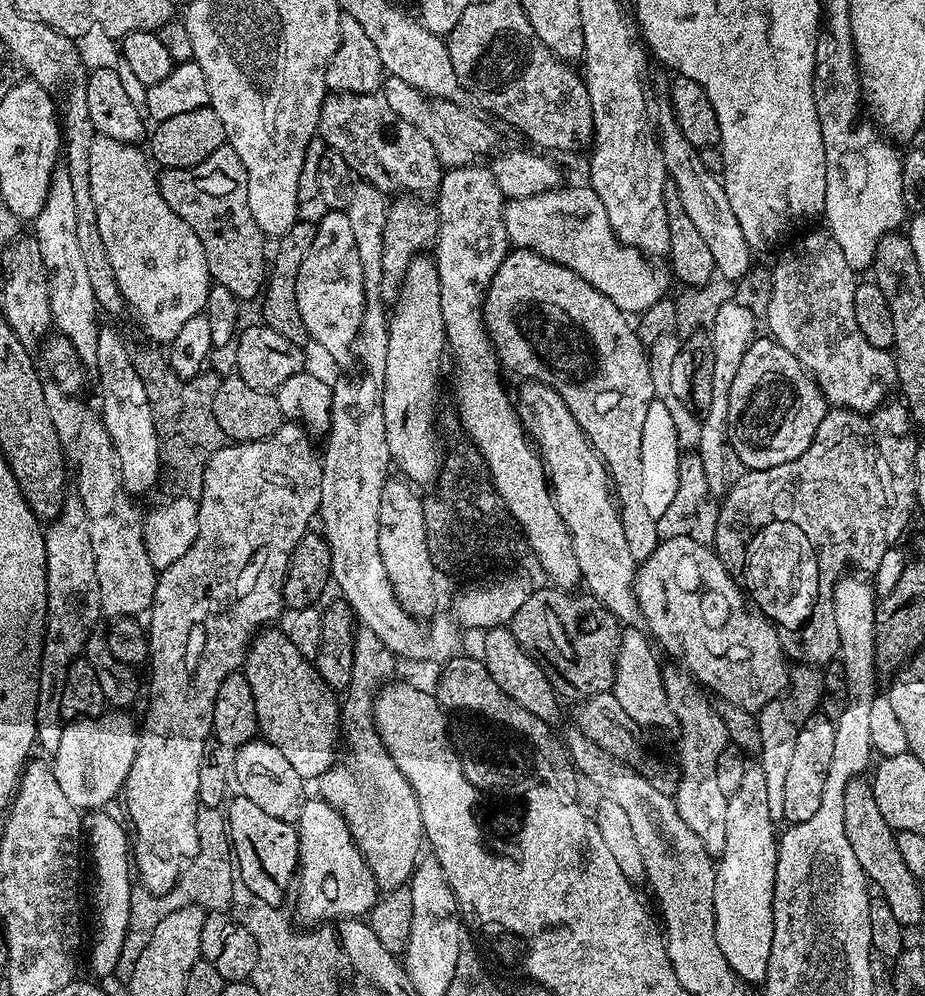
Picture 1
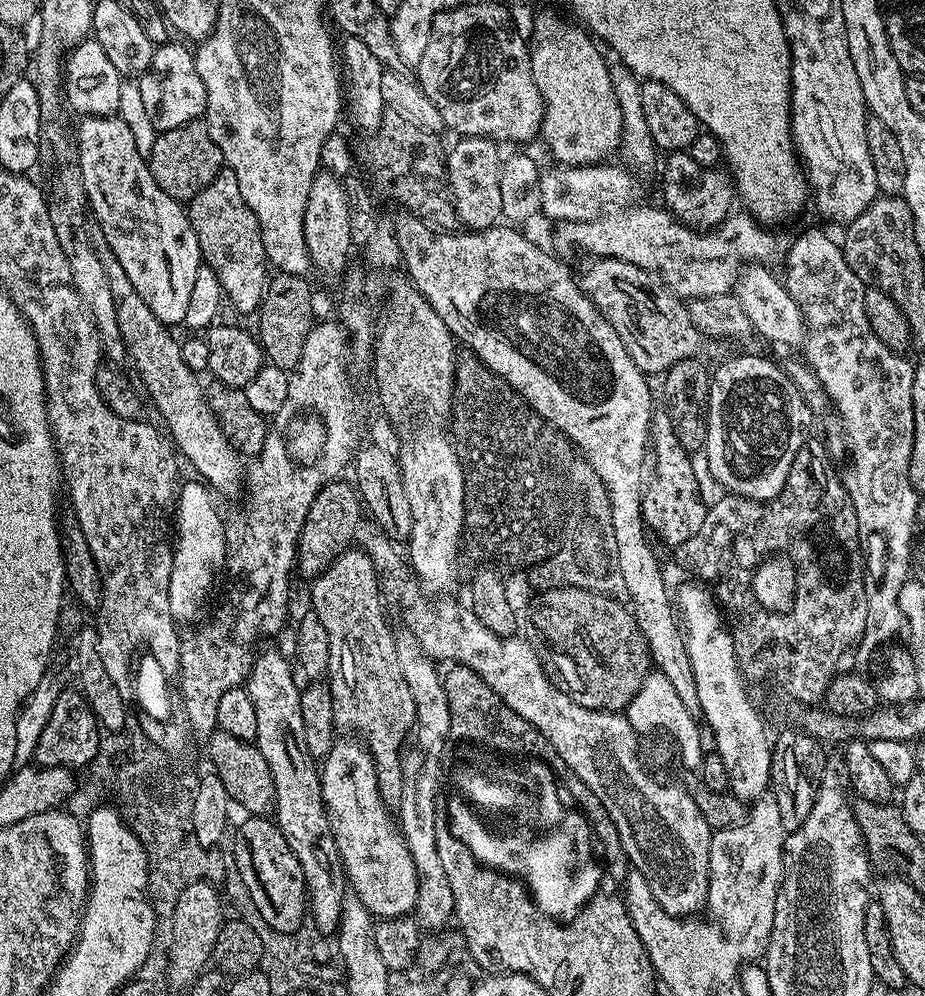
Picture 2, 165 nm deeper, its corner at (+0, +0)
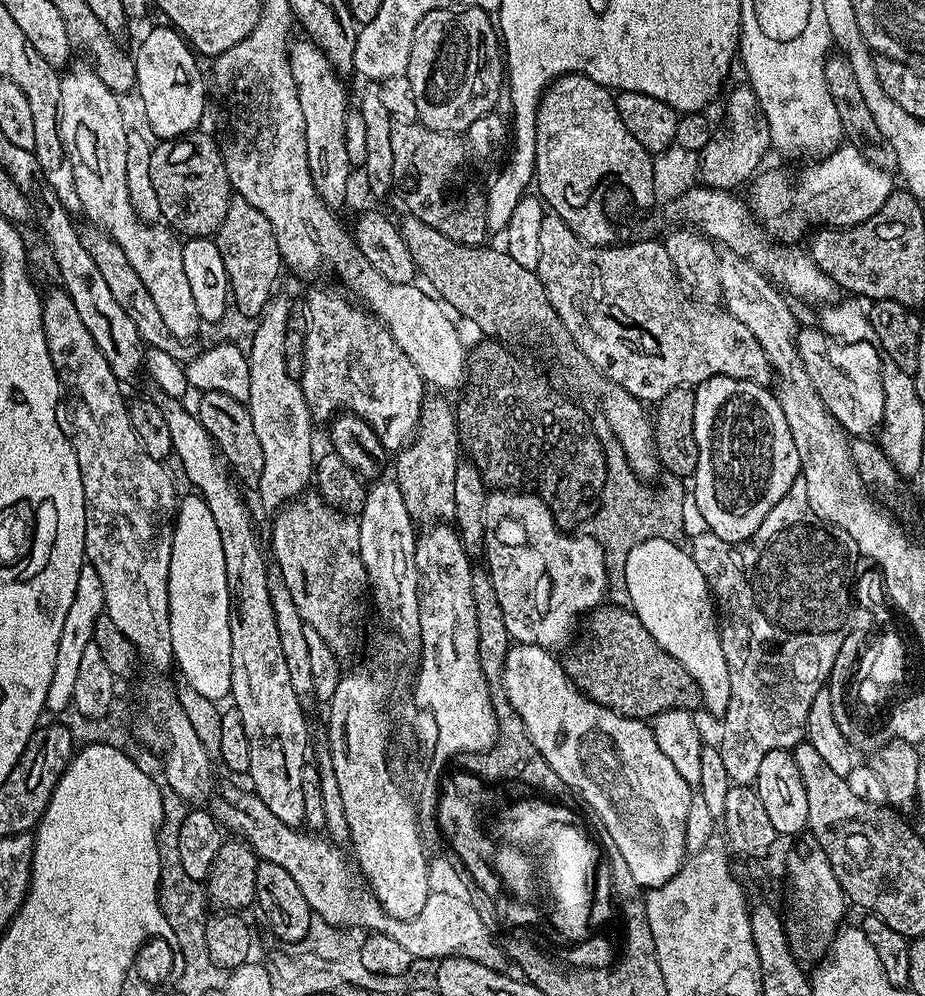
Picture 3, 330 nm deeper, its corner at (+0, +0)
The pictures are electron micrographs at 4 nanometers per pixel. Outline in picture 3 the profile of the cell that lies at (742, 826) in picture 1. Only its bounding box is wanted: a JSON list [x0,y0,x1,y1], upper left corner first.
[626,538,730,718]

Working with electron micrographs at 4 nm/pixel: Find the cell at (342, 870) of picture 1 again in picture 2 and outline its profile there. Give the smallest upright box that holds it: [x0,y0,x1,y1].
[319,739,418,917]

